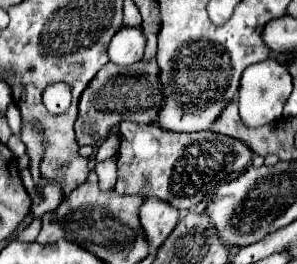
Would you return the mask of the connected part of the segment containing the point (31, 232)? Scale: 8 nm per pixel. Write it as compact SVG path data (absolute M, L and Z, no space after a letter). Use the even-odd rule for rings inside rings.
M35 218L23 232L19 232L17 236L17 241L21 242L35 242L37 239L37 234L41 230L41 218Z

